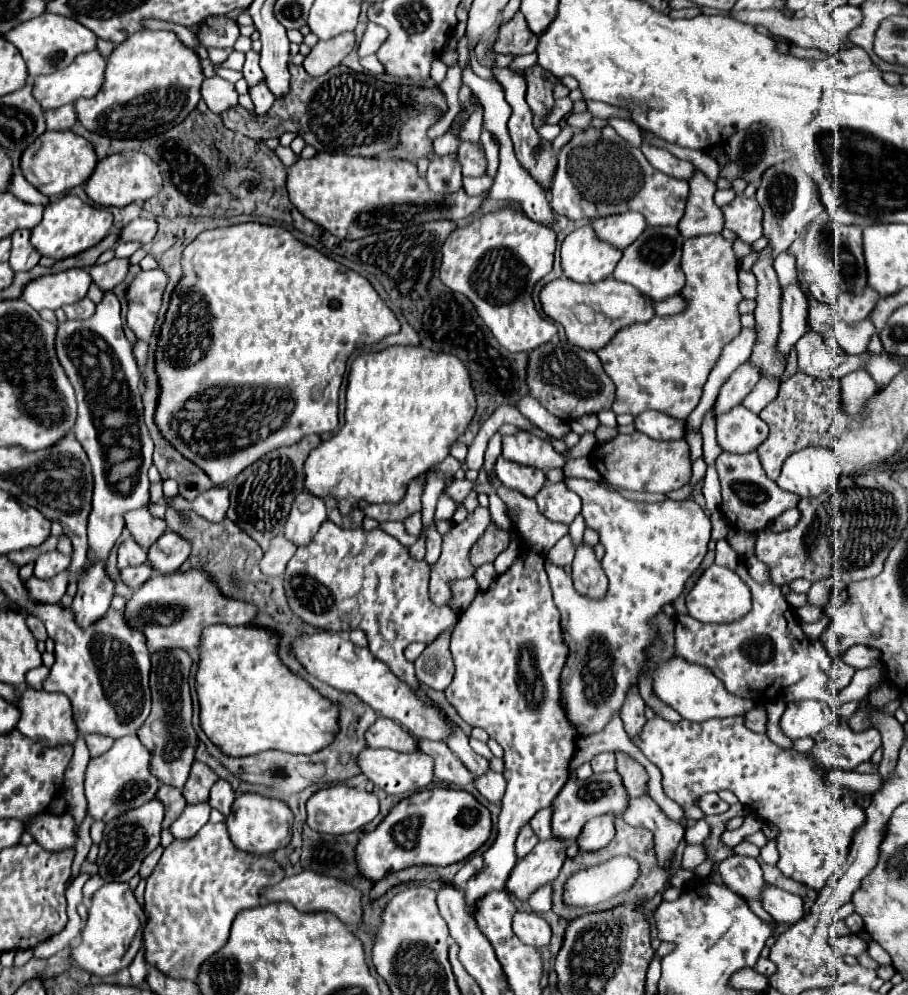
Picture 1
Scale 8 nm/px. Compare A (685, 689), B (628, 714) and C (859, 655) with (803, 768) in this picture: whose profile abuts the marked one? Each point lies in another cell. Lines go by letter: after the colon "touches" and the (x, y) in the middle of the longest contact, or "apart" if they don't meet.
A: touches (711, 719)
B: touches (639, 729)
C: apart

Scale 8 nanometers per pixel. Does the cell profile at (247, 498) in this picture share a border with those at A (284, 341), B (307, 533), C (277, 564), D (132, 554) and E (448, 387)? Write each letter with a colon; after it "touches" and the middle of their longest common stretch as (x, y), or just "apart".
A: touches (272, 450)
B: touches (289, 511)
C: touches (272, 538)
D: apart
E: touches (305, 461)

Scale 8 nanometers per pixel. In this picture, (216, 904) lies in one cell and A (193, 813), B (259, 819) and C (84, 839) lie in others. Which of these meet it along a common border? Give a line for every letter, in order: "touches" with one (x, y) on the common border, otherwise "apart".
A: touches (194, 834)
B: touches (239, 847)
C: apart

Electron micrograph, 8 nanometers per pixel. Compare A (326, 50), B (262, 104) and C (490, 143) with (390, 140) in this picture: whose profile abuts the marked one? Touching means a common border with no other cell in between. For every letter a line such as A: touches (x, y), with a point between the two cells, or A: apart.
A: touches (322, 74)
B: touches (269, 108)
C: apart

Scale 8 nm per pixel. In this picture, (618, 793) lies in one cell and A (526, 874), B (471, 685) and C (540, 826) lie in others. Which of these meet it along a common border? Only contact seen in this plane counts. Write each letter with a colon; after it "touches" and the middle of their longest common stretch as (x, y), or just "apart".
A: touches (561, 838)
B: touches (559, 792)
C: touches (551, 821)

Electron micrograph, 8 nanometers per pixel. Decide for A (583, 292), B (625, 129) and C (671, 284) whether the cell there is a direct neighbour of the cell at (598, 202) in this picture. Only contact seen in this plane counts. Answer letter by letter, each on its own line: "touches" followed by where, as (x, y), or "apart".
A: apart
B: touches (623, 138)
C: touches (662, 225)

